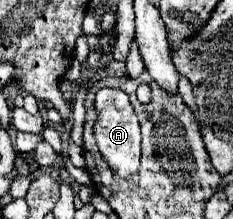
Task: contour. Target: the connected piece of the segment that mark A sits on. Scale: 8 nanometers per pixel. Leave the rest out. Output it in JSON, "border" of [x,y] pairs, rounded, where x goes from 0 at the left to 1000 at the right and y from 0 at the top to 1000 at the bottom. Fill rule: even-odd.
{"border":[[[438,406],[421,443],[429,443],[412,452],[421,553],[403,580],[403,616],[421,644],[429,699],[506,808],[549,817],[575,790],[592,790],[592,753],[601,753],[601,571],[592,571],[584,507],[558,470],[558,443],[515,406]]]}

